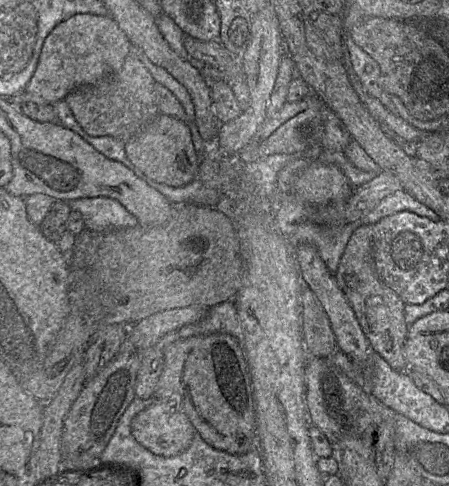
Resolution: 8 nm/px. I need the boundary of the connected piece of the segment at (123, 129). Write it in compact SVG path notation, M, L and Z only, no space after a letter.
M131 45L131 51L118 72L98 83L74 89L64 101L87 134L94 137L111 136L127 142L159 113L154 83L151 74L138 59L137 50Z

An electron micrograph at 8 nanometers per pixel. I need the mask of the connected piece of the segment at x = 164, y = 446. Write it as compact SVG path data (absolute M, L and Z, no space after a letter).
M155 400L131 421L131 434L151 453L173 457L191 444L195 429L186 414L168 402Z

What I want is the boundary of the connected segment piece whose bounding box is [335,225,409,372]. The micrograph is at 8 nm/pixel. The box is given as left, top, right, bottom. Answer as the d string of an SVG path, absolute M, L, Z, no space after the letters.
M362 225L351 235L335 272L335 279L351 305L361 329L373 350L395 371L406 372L404 345L409 325L405 321L405 303L379 277L372 253L372 225Z

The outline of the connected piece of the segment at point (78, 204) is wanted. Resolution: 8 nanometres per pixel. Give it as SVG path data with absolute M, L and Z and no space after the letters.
M83 197L67 202L72 211L82 215L85 228L95 232L138 225L137 218L112 198Z

